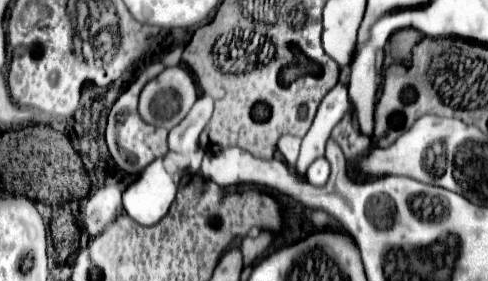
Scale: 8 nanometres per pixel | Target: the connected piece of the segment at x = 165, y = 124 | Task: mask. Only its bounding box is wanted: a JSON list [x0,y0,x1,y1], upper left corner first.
[138,65,198,131]

